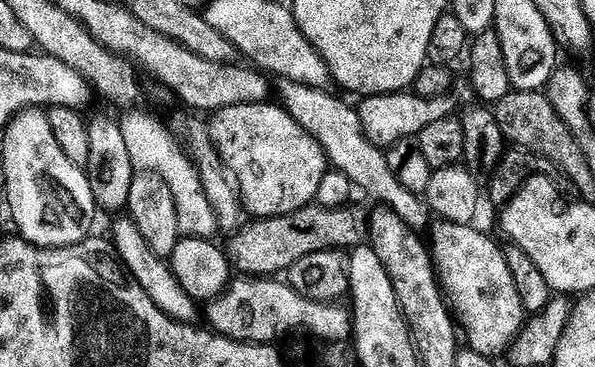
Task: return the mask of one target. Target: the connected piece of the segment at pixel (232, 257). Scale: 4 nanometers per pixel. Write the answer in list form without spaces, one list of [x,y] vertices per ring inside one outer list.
[[[312,204],[303,206],[297,212],[287,213],[281,217],[262,218],[249,222],[249,225],[242,225],[235,233],[237,233],[225,245],[225,253],[227,262],[230,264],[232,271],[239,276],[269,278],[284,273],[297,260],[303,259],[307,255],[320,254],[330,250],[339,250],[341,248],[354,248],[360,245],[362,241],[359,226],[354,220],[347,216],[344,209],[329,210]]]

